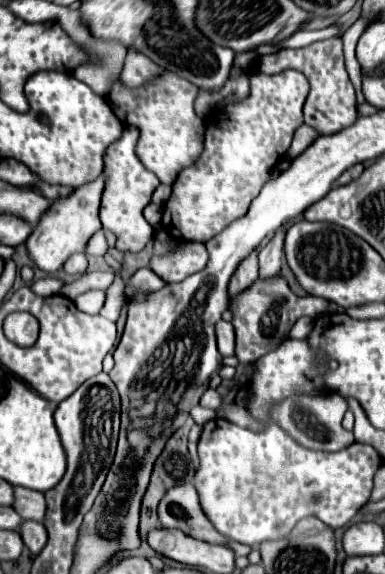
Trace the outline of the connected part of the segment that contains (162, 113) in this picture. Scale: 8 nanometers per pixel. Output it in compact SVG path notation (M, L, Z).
M162 71L158 77L136 89L124 87L118 79L106 95L112 113L124 125L132 125L140 131L136 157L148 171L152 171L160 179L160 183L172 185L178 173L184 167L190 167L204 149L204 123L194 113L196 95L198 87L174 75L172 71Z

